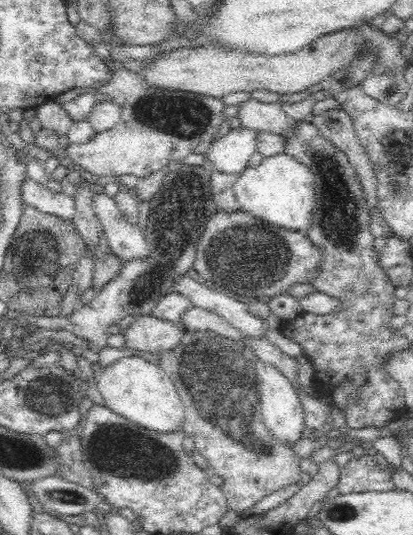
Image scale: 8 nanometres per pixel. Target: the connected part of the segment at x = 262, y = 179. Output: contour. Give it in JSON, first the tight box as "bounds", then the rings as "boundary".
{"bounds":[233,152,315,232],"boundary":[[[282,152],[263,158],[257,166],[248,167],[234,184],[233,192],[239,210],[267,224],[295,232],[306,232],[315,208],[314,175],[301,161]]]}

